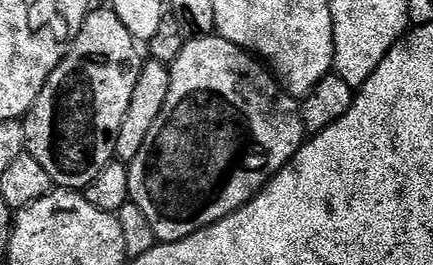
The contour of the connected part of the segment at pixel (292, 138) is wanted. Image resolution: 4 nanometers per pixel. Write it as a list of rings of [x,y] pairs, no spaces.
[[[217,34],[188,39],[184,43],[181,54],[177,54],[177,58],[169,67],[171,69],[171,82],[169,84],[169,98],[165,98],[165,110],[161,110],[161,118],[157,118],[157,122],[153,122],[153,130],[149,130],[149,138],[145,138],[145,146],[141,146],[141,154],[137,154],[137,158],[129,161],[131,169],[129,174],[130,203],[136,204],[145,214],[145,218],[149,218],[155,239],[159,242],[184,240],[197,234],[202,228],[213,226],[224,220],[229,214],[233,214],[244,204],[249,203],[286,164],[290,164],[291,159],[298,154],[299,149],[305,143],[300,101],[284,92],[282,84],[252,53],[237,47],[233,42],[229,42]]]

